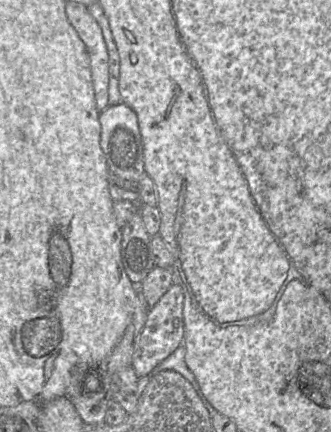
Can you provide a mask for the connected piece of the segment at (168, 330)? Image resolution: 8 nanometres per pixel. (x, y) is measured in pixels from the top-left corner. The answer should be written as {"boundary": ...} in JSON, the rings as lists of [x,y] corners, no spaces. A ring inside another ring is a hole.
{"boundary":[[[173,283],[153,307],[148,307],[148,315],[137,339],[131,363],[138,378],[149,375],[160,362],[183,344],[185,334],[183,305],[182,287],[178,283]]]}

